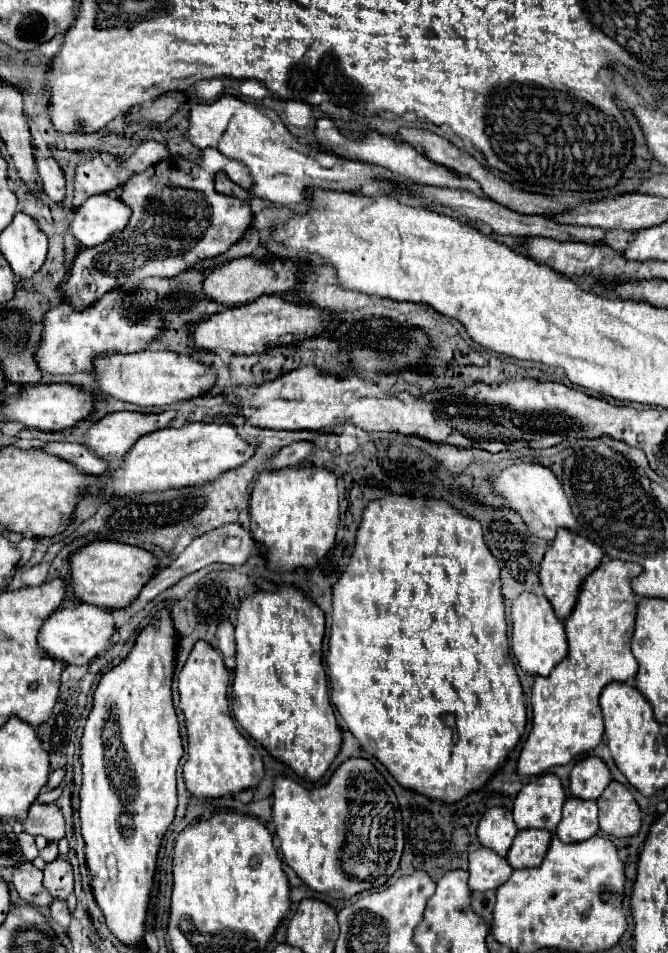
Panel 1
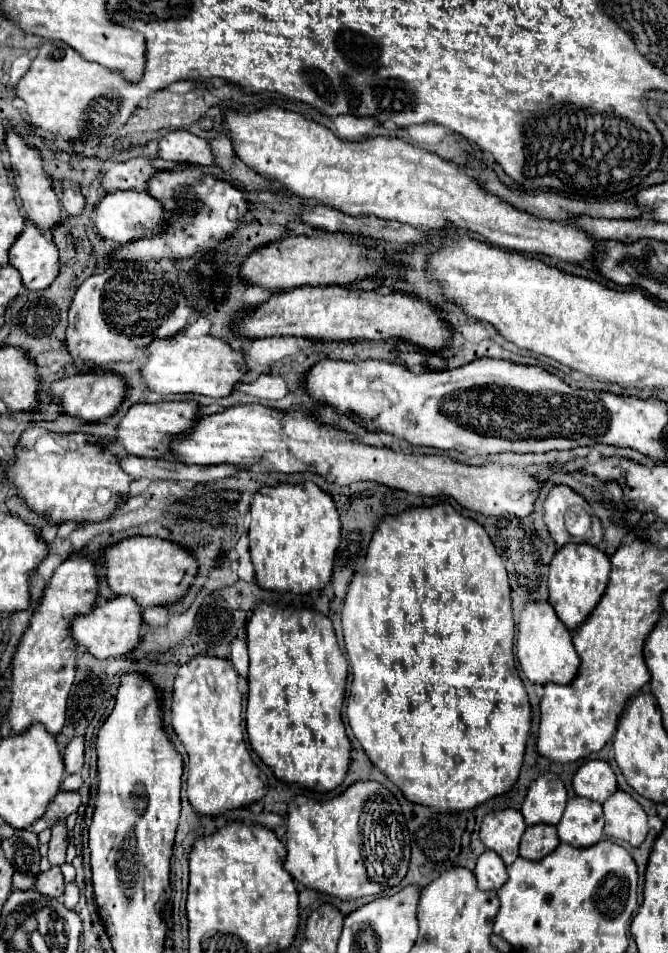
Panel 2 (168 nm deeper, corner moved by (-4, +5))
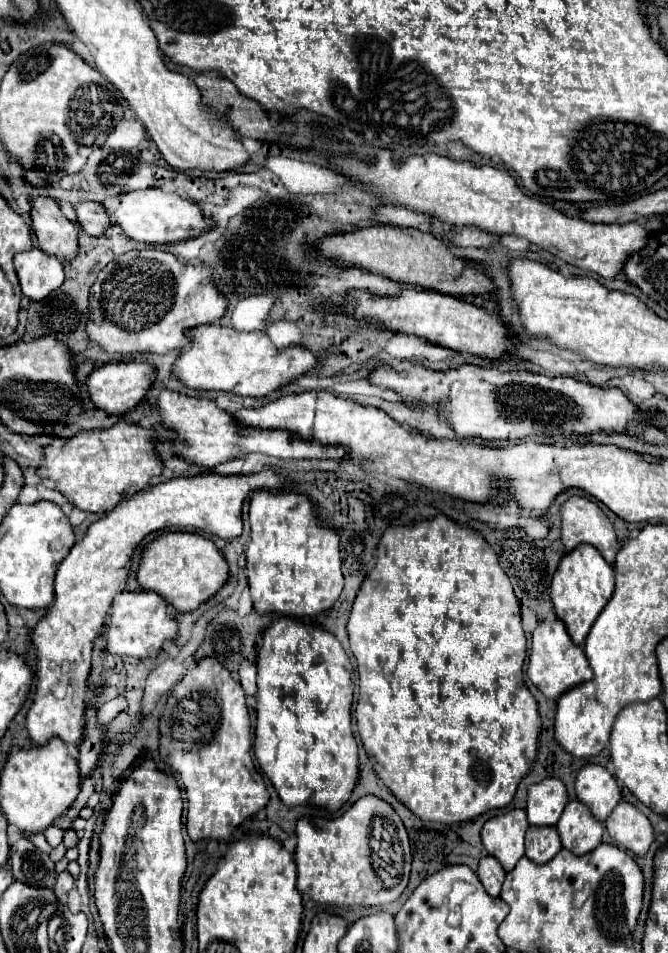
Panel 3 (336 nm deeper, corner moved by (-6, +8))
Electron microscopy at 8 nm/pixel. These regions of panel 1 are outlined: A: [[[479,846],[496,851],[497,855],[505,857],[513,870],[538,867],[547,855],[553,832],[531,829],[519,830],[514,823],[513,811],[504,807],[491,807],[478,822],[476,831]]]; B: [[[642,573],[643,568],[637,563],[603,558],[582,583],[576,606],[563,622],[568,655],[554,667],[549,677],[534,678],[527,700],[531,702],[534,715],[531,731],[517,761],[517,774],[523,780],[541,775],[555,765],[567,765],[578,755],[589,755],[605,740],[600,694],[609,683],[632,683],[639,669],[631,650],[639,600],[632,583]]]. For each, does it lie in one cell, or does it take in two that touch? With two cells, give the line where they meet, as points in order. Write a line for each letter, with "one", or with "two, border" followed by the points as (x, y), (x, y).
A: two, border (519, 830), (515, 834), (505, 858)
B: one

